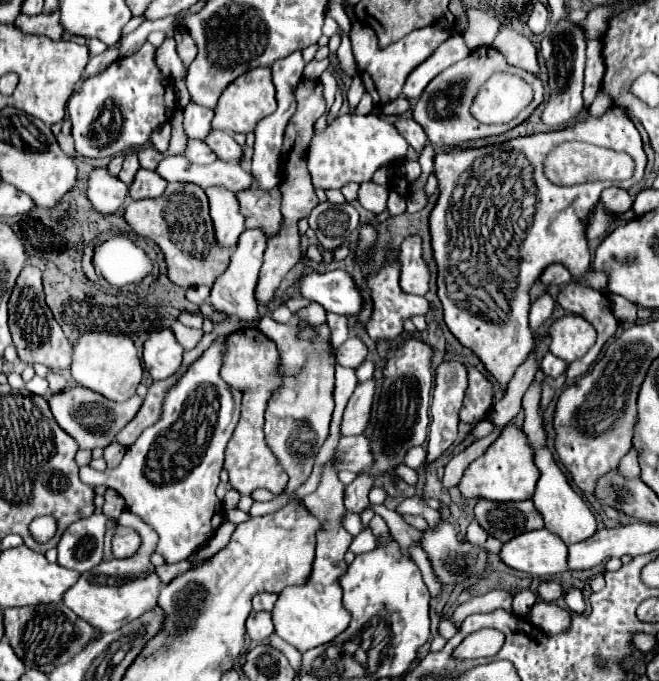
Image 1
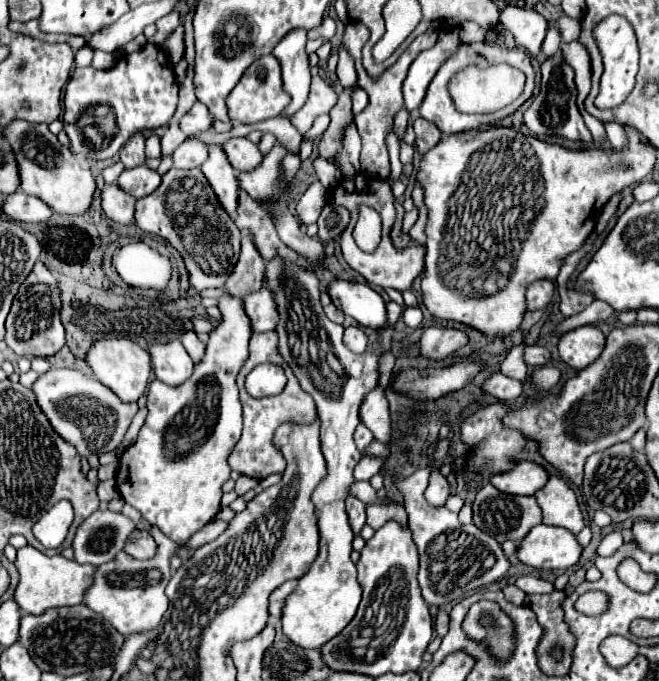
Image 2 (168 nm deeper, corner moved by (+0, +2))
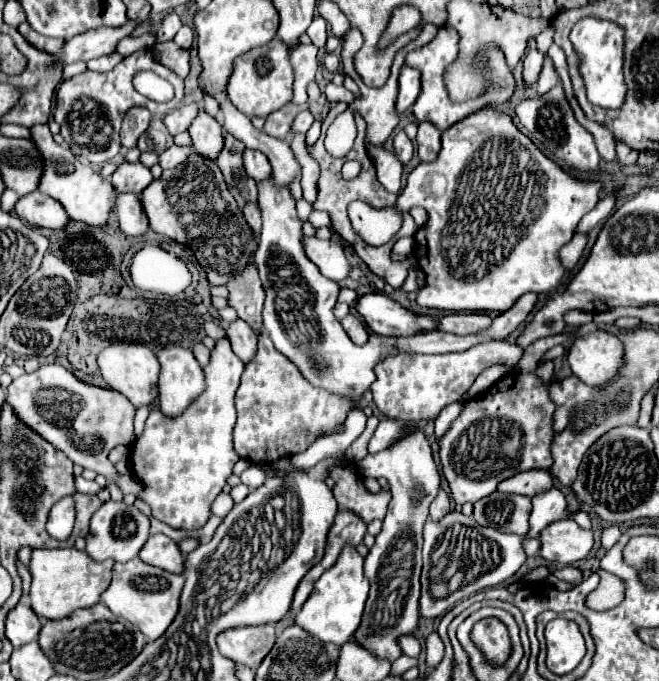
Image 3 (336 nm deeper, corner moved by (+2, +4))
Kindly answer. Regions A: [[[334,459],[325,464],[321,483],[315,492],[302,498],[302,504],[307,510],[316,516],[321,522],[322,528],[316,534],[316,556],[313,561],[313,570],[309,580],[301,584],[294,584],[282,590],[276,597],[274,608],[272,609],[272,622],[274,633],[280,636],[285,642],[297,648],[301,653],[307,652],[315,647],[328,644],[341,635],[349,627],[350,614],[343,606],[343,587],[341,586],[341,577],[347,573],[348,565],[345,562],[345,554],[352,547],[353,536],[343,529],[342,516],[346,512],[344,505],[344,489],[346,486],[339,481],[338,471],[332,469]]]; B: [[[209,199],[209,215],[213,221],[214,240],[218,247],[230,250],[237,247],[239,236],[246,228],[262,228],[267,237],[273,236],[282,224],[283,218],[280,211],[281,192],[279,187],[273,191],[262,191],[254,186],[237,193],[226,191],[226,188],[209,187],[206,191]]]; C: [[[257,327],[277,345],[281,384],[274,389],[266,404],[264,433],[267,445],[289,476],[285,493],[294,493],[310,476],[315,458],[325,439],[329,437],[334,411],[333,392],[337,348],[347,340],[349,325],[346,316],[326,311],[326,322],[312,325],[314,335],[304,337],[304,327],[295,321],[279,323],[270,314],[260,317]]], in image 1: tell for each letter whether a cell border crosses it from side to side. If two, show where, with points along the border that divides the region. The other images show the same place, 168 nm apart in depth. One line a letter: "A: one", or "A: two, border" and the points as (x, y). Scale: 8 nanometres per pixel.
A: one
B: two, border (235, 193), (237, 210), (244, 218), (247, 227)
C: two, border (326, 322), (330, 329), (330, 350), (335, 357)

